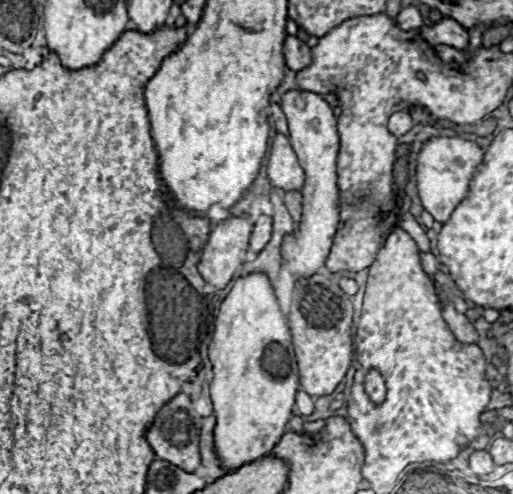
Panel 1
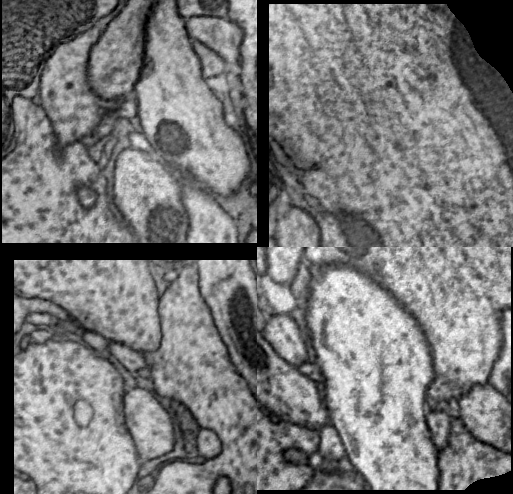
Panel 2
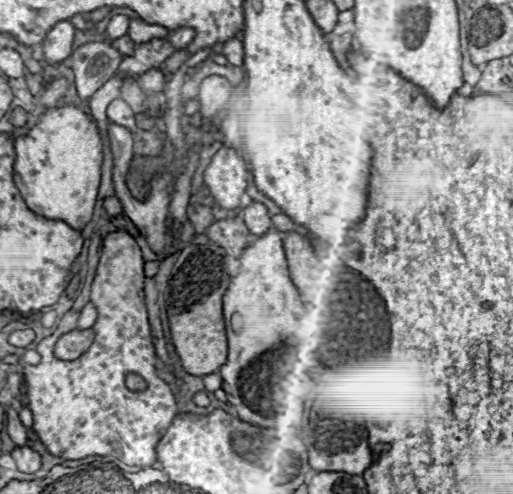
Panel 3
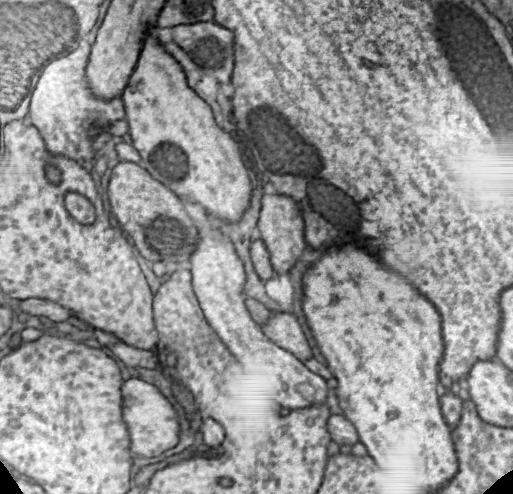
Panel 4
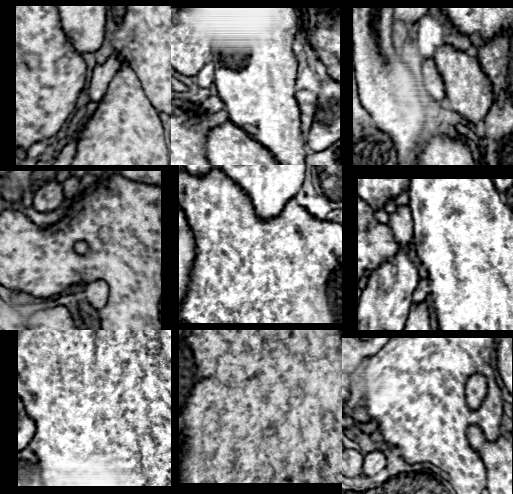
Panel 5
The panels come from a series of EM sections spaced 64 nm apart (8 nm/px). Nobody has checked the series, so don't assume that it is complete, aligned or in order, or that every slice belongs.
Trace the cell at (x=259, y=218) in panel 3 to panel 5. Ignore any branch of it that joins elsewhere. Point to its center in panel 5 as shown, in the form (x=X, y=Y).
(x=430, y=77)

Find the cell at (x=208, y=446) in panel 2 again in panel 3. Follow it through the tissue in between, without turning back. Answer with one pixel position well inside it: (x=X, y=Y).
(x=118, y=112)

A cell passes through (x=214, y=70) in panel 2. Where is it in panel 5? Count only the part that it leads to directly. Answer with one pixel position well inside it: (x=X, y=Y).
(x=307, y=101)

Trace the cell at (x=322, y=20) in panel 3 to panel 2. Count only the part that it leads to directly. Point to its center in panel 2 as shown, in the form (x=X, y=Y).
(x=438, y=422)

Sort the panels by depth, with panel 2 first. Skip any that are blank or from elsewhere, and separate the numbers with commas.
2, 5, 4, 1, 3

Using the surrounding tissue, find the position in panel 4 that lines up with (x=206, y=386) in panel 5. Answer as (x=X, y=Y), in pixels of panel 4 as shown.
(x=356, y=191)

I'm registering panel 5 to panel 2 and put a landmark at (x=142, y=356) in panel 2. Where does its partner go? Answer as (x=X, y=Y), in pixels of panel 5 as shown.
(x=111, y=74)

